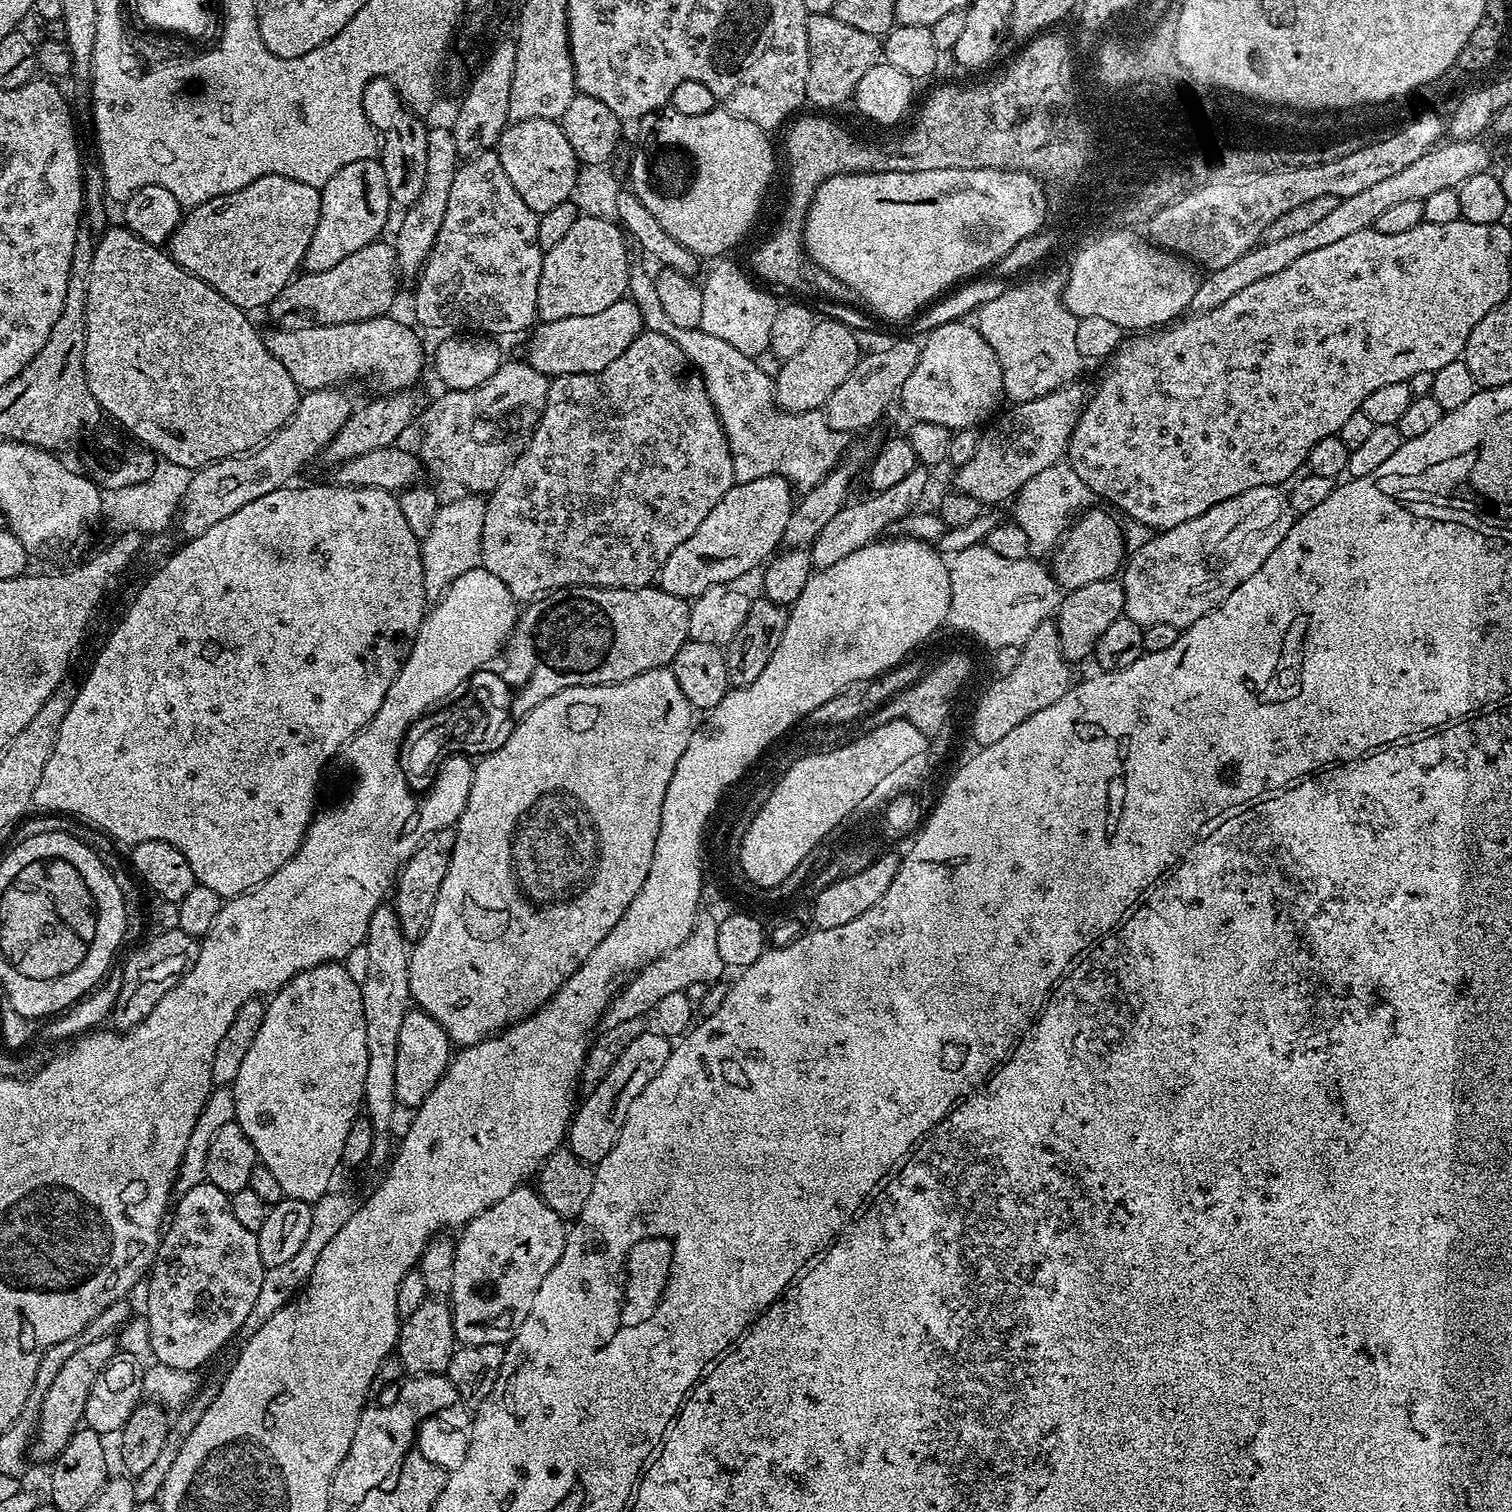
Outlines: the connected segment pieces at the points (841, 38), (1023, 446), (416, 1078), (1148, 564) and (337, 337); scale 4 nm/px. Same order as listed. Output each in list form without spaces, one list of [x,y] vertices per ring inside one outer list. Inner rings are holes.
[[[826,12],[809,15],[808,18],[808,71],[807,103],[817,104],[817,109],[832,110],[839,104],[853,99],[858,82],[862,82],[862,74],[870,70],[882,60],[882,40],[874,34],[865,34],[862,30],[854,30],[854,26],[846,26],[846,22],[838,22],[838,18]]]
[[[1069,382],[1030,402],[1013,403],[1008,416],[1001,418],[997,428],[983,429],[974,458],[955,469],[955,491],[978,498],[982,506],[1000,506],[996,504],[1011,501],[1034,474],[1065,459],[1072,431],[1085,403],[1086,388],[1084,392],[1080,382]]]
[[[410,1010],[406,1018],[402,1018],[402,1027],[398,1033],[398,1058],[394,1061],[394,1090],[396,1103],[409,1110],[420,1107],[421,1102],[438,1086],[448,1069],[450,1059],[450,1041],[446,1030],[430,1018],[430,1014],[419,1010]]]
[[[1271,484],[1254,486],[1254,490],[1218,502],[1218,506],[1206,510],[1206,514],[1198,518],[1190,518],[1190,522],[1182,522],[1182,526],[1157,531],[1144,545],[1135,549],[1123,565],[1124,615],[1142,626],[1166,622],[1181,630],[1190,627],[1202,618],[1202,614],[1230,598],[1230,594],[1234,594],[1234,590],[1238,590],[1238,586],[1242,586],[1242,582],[1246,582],[1246,578],[1250,578],[1250,574],[1270,558],[1274,546],[1286,538],[1293,519],[1287,491]]]
[[[376,316],[370,320],[363,320],[362,322],[354,323],[338,323],[338,324],[309,324],[310,326],[302,326],[300,328],[276,328],[274,330],[265,331],[263,333],[264,344],[272,354],[274,358],[278,359],[278,362],[282,363],[282,366],[286,367],[286,372],[290,374],[290,378],[294,379],[296,385],[298,385],[303,391],[312,391],[314,389],[332,388],[343,385],[342,382],[346,382],[352,379],[354,376],[370,376],[375,384],[386,394],[391,394],[396,391],[405,391],[411,389],[414,383],[417,382],[423,368],[424,368],[424,348],[419,336],[416,334],[417,329],[413,325],[402,324],[400,321],[394,319],[394,316]]]

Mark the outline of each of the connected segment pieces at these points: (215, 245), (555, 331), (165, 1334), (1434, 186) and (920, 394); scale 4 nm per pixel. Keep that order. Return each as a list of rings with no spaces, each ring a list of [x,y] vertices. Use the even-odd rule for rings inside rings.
[[[266,174],[242,190],[189,207],[169,238],[166,251],[178,266],[218,290],[234,306],[267,309],[301,271],[319,217],[317,185]]]
[[[625,298],[614,302],[614,306],[606,306],[606,310],[599,314],[582,314],[578,318],[558,318],[537,323],[527,337],[526,363],[549,378],[606,370],[606,366],[623,354],[626,346],[630,346],[630,342],[634,342],[634,338],[638,338],[643,331],[644,319],[639,306],[631,298]]]
[[[205,1182],[179,1193],[171,1209],[156,1251],[156,1260],[146,1277],[148,1297],[142,1309],[150,1332],[152,1360],[157,1364],[187,1372],[200,1370],[211,1356],[218,1355],[235,1338],[236,1332],[238,1336],[246,1318],[250,1318],[250,1310],[254,1310],[254,1302],[258,1302],[265,1269],[262,1254],[258,1254],[258,1238],[256,1233],[246,1230],[246,1226],[234,1219],[228,1198],[229,1193]]]
[[[1480,138],[1474,140],[1449,139],[1447,142],[1441,142],[1435,148],[1431,148],[1426,154],[1422,154],[1422,158],[1417,158],[1416,161],[1410,162],[1410,166],[1406,166],[1403,170],[1398,170],[1398,174],[1386,177],[1386,179],[1377,182],[1374,186],[1369,186],[1367,190],[1361,190],[1359,194],[1341,198],[1338,206],[1334,206],[1334,210],[1330,210],[1330,214],[1325,214],[1314,226],[1309,226],[1306,230],[1298,230],[1298,234],[1290,234],[1290,238],[1278,238],[1278,242],[1257,243],[1255,248],[1252,248],[1246,254],[1242,254],[1234,262],[1230,262],[1230,266],[1222,266],[1222,270],[1209,271],[1207,273],[1208,277],[1205,275],[1199,281],[1191,307],[1196,312],[1209,312],[1214,306],[1226,302],[1226,298],[1230,298],[1230,294],[1238,294],[1238,290],[1258,282],[1258,278],[1266,278],[1270,274],[1290,266],[1290,262],[1302,258],[1302,254],[1310,254],[1310,250],[1318,250],[1318,246],[1330,246],[1330,242],[1339,242],[1341,238],[1346,238],[1346,234],[1356,234],[1358,230],[1373,227],[1378,214],[1383,214],[1389,206],[1394,206],[1397,202],[1423,201],[1426,198],[1430,198],[1430,194],[1434,194],[1437,190],[1459,188],[1462,182],[1466,182],[1466,178],[1474,178],[1474,174],[1482,174],[1489,171],[1491,164],[1488,163],[1492,160],[1492,152],[1483,144],[1484,142]]]
[[[959,320],[938,326],[925,335],[918,366],[900,388],[898,400],[899,403],[902,402],[911,421],[934,423],[952,431],[960,431],[963,428],[981,425],[979,423],[995,410],[1003,398],[1004,383],[999,356],[990,347],[987,337],[981,331],[979,333],[974,327],[968,325],[967,321]]]

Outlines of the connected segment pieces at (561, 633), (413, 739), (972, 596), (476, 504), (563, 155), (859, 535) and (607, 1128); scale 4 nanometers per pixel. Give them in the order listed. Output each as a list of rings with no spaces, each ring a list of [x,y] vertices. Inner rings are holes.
[[[659,586],[647,588],[560,588],[556,592],[547,593],[525,603],[522,611],[516,617],[516,625],[512,627],[512,648],[508,648],[508,660],[512,660],[512,672],[508,672],[508,676],[512,676],[512,680],[516,680],[516,684],[520,684],[520,700],[516,700],[516,708],[520,708],[526,713],[534,710],[534,706],[546,702],[546,698],[550,698],[570,686],[621,684],[638,674],[646,674],[646,670],[669,667],[674,654],[678,654],[678,650],[682,650],[682,646],[689,640],[689,607],[689,601],[685,597],[663,592]]]
[[[492,652],[488,660],[480,660],[480,664],[472,668],[470,688],[476,691],[472,700],[464,700],[459,704],[456,698],[452,698],[431,712],[416,712],[416,716],[412,716],[406,737],[406,755],[402,760],[405,773],[424,772],[427,768],[437,767],[438,760],[432,756],[424,756],[424,752],[437,752],[440,758],[448,758],[453,754],[479,758],[498,750],[506,742],[506,738],[514,734],[518,722],[514,719],[512,710],[502,700],[502,680],[494,676],[494,666],[496,664]]]
[[[975,544],[970,546],[970,550],[962,550],[955,553],[951,557],[948,564],[948,573],[950,574],[950,610],[948,611],[947,627],[957,628],[960,632],[965,632],[968,636],[973,636],[976,640],[981,640],[989,650],[995,650],[1002,646],[1018,646],[1019,648],[1026,642],[1026,638],[1030,638],[1030,634],[1034,634],[1034,630],[1038,630],[1040,624],[1045,623],[1060,607],[1062,599],[1062,589],[1056,583],[1056,577],[1052,575],[1047,567],[1044,568],[1043,563],[1039,559],[1029,558],[1027,560],[1019,560],[1018,558],[1002,558],[1002,554],[994,554],[994,550],[985,548],[983,544]]]
[[[460,494],[457,500],[445,499],[438,510],[438,518],[434,518],[434,526],[420,545],[420,561],[422,562],[422,578],[424,594],[429,601],[435,602],[443,596],[444,591],[454,582],[454,578],[462,578],[466,570],[474,570],[480,564],[482,550],[482,522],[486,514],[486,500],[480,494]]]
[[[530,118],[509,123],[494,151],[502,162],[502,170],[506,170],[510,178],[510,186],[518,190],[530,210],[541,214],[570,200],[576,185],[578,161],[557,121]]]
[[[917,466],[914,470],[910,470],[910,474],[906,474],[906,478],[902,478],[902,482],[898,482],[894,486],[890,486],[890,490],[882,490],[875,494],[868,494],[865,500],[860,500],[857,504],[852,502],[845,503],[842,510],[838,510],[838,514],[834,514],[834,518],[830,518],[830,522],[826,522],[822,534],[818,534],[818,538],[814,538],[814,542],[810,545],[810,555],[812,558],[813,569],[819,570],[834,566],[834,562],[842,562],[842,558],[846,558],[849,554],[854,554],[854,550],[862,550],[862,546],[873,543],[888,527],[896,526],[904,516],[910,515],[921,507],[920,499],[924,496],[924,491],[928,488],[929,469],[924,466]]]
[[[645,1030],[642,1034],[638,1034],[638,1038],[634,1038],[630,1042],[630,1046],[626,1046],[626,1050],[622,1050],[624,1056],[621,1056],[620,1063],[612,1068],[608,1079],[601,1084],[600,1088],[597,1088],[596,1094],[588,1100],[588,1104],[584,1105],[584,1111],[580,1112],[580,1116],[576,1118],[575,1127],[566,1133],[566,1147],[584,1164],[595,1166],[600,1163],[602,1158],[606,1158],[606,1154],[610,1154],[610,1146],[614,1146],[614,1142],[622,1130],[622,1122],[626,1122],[626,1110],[630,1110],[630,1102],[634,1102],[634,1098],[638,1098],[638,1094],[642,1094],[646,1082],[650,1082],[650,1078],[654,1078],[654,1074],[658,1074],[658,1070],[662,1070],[662,1066],[666,1066],[666,1058],[670,1058],[673,1047],[673,1041],[669,1037],[663,1036],[661,1032]]]

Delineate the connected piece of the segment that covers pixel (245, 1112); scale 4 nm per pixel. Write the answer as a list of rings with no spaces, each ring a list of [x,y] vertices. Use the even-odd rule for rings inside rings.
[[[343,963],[319,964],[309,972],[300,972],[290,982],[286,982],[267,1001],[262,1026],[258,1026],[258,1034],[254,1034],[254,1042],[250,1042],[250,1050],[246,1050],[246,1058],[242,1058],[242,1066],[238,1069],[238,1078],[231,1084],[234,1110],[236,1111],[235,1123],[250,1138],[256,1151],[259,1163],[274,1174],[278,1186],[282,1186],[285,1197],[290,1200],[301,1200],[307,1204],[315,1204],[333,1187],[332,1175],[336,1168],[341,1167],[342,1142],[346,1142],[346,1134],[350,1134],[350,1126],[361,1115],[364,1103],[364,1083],[366,1082],[366,1018],[362,1014],[362,994],[360,984],[346,974]]]

